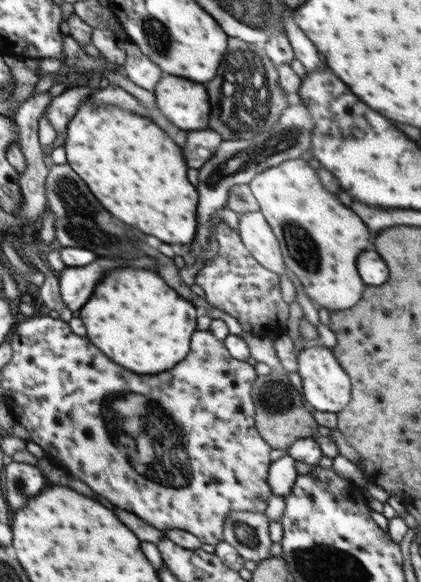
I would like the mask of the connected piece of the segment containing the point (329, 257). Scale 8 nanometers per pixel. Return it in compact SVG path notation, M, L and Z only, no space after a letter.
M302 158L288 159L258 173L257 185L250 191L278 239L287 267L297 275L309 299L334 311L356 306L366 286L357 269L357 257L369 245L371 233L349 207L327 193L316 169Z

